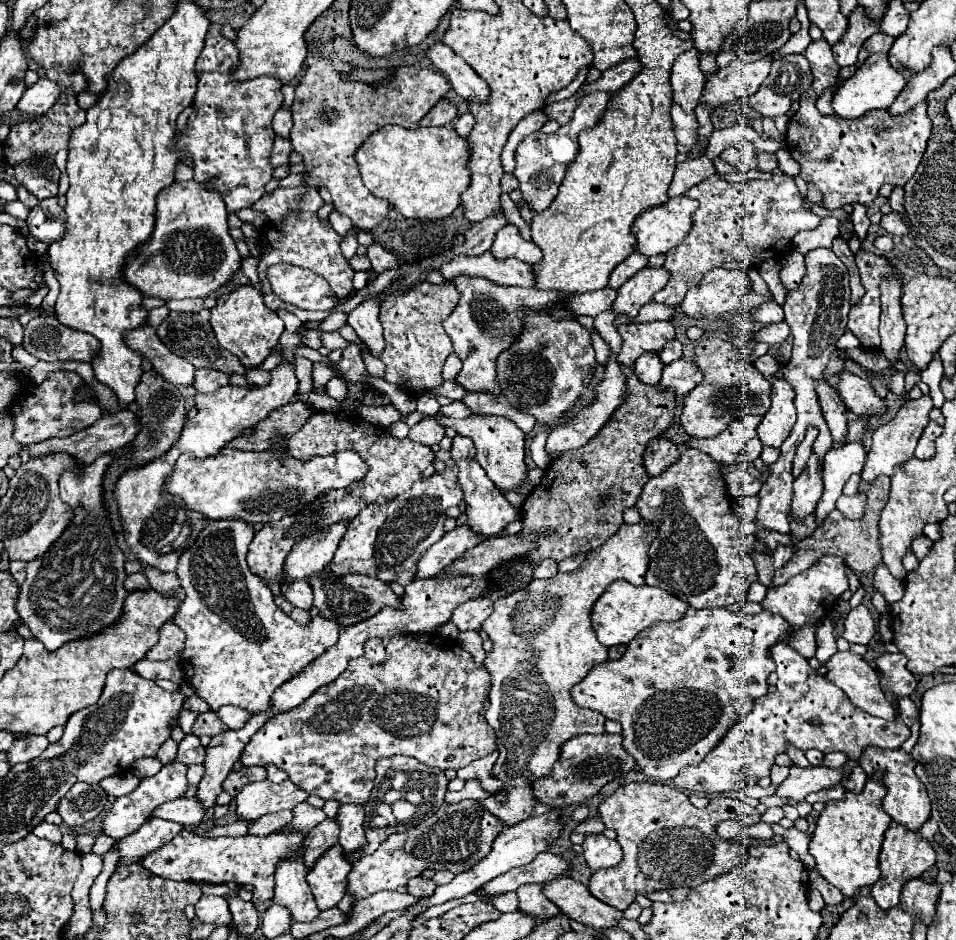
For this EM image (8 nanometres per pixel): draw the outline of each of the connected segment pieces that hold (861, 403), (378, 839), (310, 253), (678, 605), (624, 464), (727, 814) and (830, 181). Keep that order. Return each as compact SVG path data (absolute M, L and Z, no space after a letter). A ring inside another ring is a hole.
M842 369L840 373L836 373L836 377L838 377L836 391L850 413L868 415L868 417L884 413L886 401L876 397L874 387L870 385L868 379L862 379L862 377L850 373L848 369Z
M366 819L364 821L364 829L366 829L366 839L368 839L368 845L360 851L360 853L354 853L354 855L348 855L348 859L358 859L362 855L370 855L372 851L376 851L376 847L380 843L384 843L384 839L392 833L398 833L402 829L402 823L400 825L388 825L388 827L378 827L374 819ZM392 829L392 831L390 831Z
M292 213L288 219L286 219L286 231L276 231L274 233L274 241L268 241L262 245L262 259L258 263L258 275L260 275L260 281L262 281L262 295L264 295L264 303L270 307L270 309L288 309L292 311L300 321L316 321L316 323L322 323L334 309L328 309L328 311L304 311L304 309L298 309L298 307L292 307L284 301L280 301L280 297L276 297L276 293L272 291L272 287L268 287L268 277L266 277L266 271L270 265L274 263L290 263L290 265L298 265L298 267L304 267L304 269L310 269L318 275L322 275L328 285L332 287L332 293L336 293L336 299L344 299L350 291L352 291L352 277L354 277L354 271L352 267L348 265L348 261L342 257L340 253L340 243L342 243L342 237L330 227L330 223L326 221L320 221L316 217L316 213ZM288 243L288 247L294 245L294 249L302 249L302 251L288 251L288 253L294 253L294 255L286 255L286 257L276 257L276 253L284 253L280 251L278 247L284 247Z
M622 579L616 583L610 583L608 589L600 595L600 599L594 603L590 619L592 627L598 635L598 641L604 647L612 645L628 645L642 629L650 627L656 621L676 621L680 615L684 617L684 611L688 609L688 603L680 601L678 597L670 595L668 591L662 591L660 587L650 587L650 585L632 585L624 583Z
M620 365L620 369L624 369L628 383L624 403L586 445L566 451L550 461L540 485L528 493L520 509L522 531L516 537L524 539L528 535L536 535L536 549L492 569L486 575L488 591L484 597L496 601L528 587L534 579L534 567L544 559L562 561L578 553L586 555L588 551L600 547L622 523L622 511L636 505L642 487L650 479L644 473L642 451L648 439L662 435L662 431L670 427L676 403L672 391L660 391L656 385L640 385L632 367Z
M658 783L622 785L600 803L598 813L604 827L618 833L616 841L624 855L618 867L594 871L588 889L596 899L620 911L624 911L638 893L694 887L742 865L746 861L746 847L736 841L720 839L714 831L716 823L738 819L746 827L760 821L756 809L740 799L714 797L708 809L696 809L682 791Z
M826 39L812 41L804 55L810 61L814 83L800 97L800 109L794 115L796 123L790 119L786 149L790 151L792 159L798 161L800 177L822 193L820 207L834 211L848 203L870 205L884 183L896 187L906 185L920 165L932 129L932 121L926 115L926 103L918 103L912 111L898 117L892 117L886 113L886 109L880 109L882 117L874 117L872 123L864 123L862 118L842 119L836 114L820 115L814 101L824 89L834 87L840 67L836 65L832 47Z

